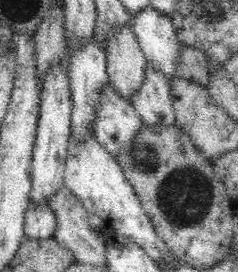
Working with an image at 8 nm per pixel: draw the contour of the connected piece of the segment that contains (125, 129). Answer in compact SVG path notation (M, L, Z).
M108 84L101 92L94 123L97 142L116 159L119 152L127 150L133 144L142 126L141 117L132 102L123 100Z

